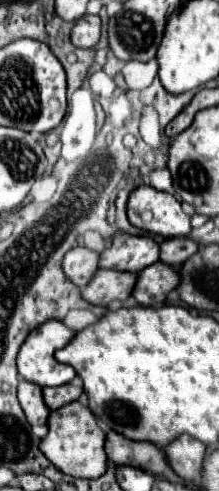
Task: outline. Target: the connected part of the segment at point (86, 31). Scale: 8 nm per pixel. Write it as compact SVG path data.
M82 16L70 34L70 40L76 48L94 48L100 38L100 16Z

